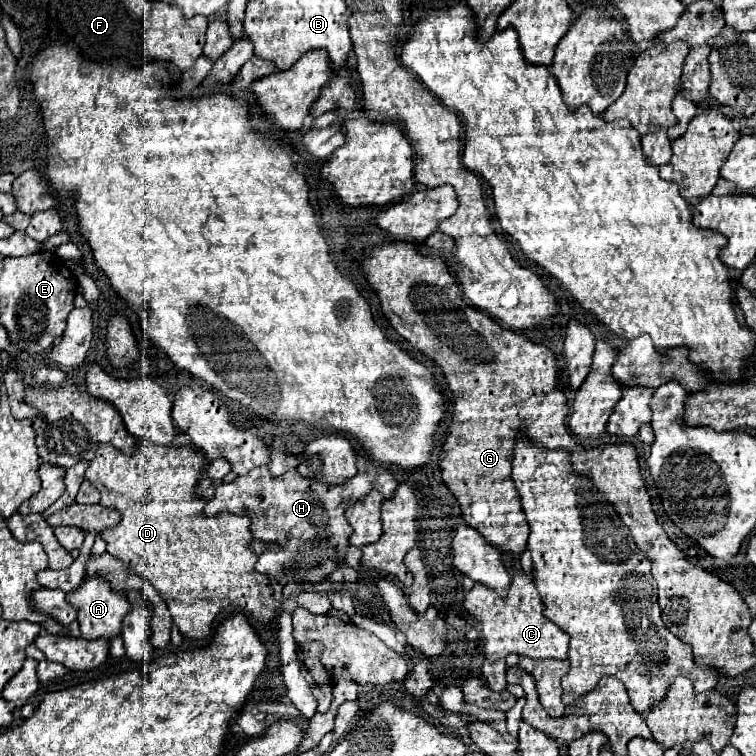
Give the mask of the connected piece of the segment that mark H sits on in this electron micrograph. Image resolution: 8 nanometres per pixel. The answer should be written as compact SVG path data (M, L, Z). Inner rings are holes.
M357 456L359 472L345 480L343 484L323 484L319 480L309 480L297 474L295 470L285 472L283 476L269 476L265 466L259 466L243 476L237 476L229 484L221 484L215 490L215 496L209 502L209 512L233 512L233 514L247 514L251 518L251 532L257 540L271 544L279 542L281 550L277 552L263 552L257 560L257 570L273 576L283 586L283 596L295 600L299 606L307 608L309 612L323 614L331 608L329 596L301 592L297 588L297 580L323 580L335 568L339 558L345 558L345 548L349 544L351 526L347 526L345 508L353 504L353 500L363 498L371 490L379 490L383 496L391 496L397 488L397 480L389 470L381 470L367 460L365 456ZM273 566L279 566L281 574L273 574Z

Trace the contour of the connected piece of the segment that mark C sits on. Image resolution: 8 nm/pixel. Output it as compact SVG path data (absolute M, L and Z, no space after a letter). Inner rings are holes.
M517 570L513 574L511 586L507 590L507 596L499 596L497 590L475 584L465 594L465 608L475 620L481 622L483 630L481 636L485 640L485 656L487 660L499 660L505 658L509 652L517 652L519 656L529 658L567 658L567 644L569 636L551 620L543 616L541 608L541 596L535 588L535 580L529 578L523 570Z

